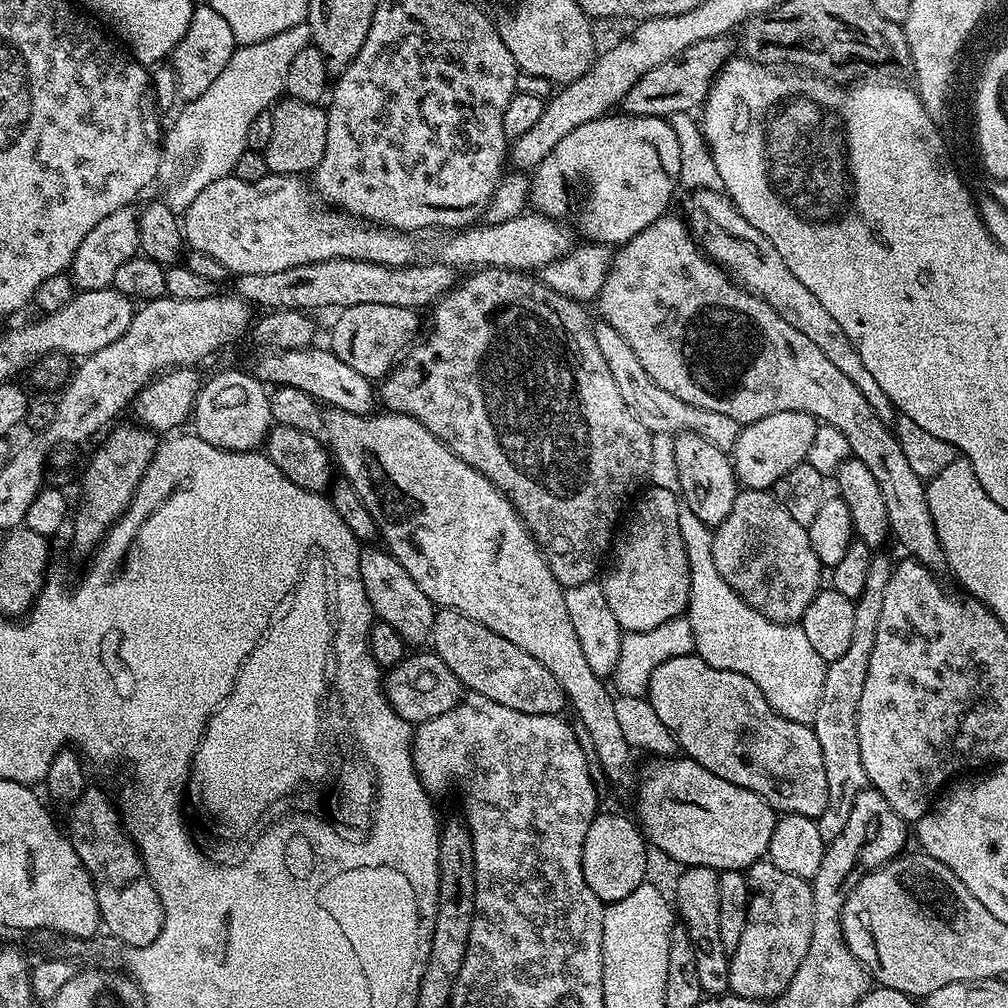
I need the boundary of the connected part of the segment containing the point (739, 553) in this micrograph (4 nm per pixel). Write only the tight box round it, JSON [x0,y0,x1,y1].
[710,491,822,624]

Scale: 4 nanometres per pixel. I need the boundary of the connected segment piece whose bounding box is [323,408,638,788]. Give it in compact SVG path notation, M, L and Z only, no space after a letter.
M328 408L327 411L324 413L324 430L323 435L326 437L326 444L327 447L330 449L330 455L335 461L335 463L338 465L339 471L340 468L342 471L343 479L346 479L350 482L350 486L354 486L354 490L358 490L358 498L362 498L362 502L366 506L366 510L370 510L370 514L376 519L376 531L378 533L379 539L383 541L383 543L386 545L389 552L391 552L392 557L394 557L398 562L402 562L402 567L405 568L406 574L410 574L410 578L414 578L414 582L418 582L418 590L422 590L422 594L426 594L426 598L430 598L433 602L433 605L439 606L440 608L453 608L454 610L458 610L462 615L464 615L466 618L470 618L474 622L478 622L482 626L486 626L490 630L494 630L494 634L498 634L502 638L506 638L506 642L514 642L514 646L518 646L518 650L526 650L526 654L530 654L530 658L538 658L538 662L542 662L542 666L546 666L546 670L550 670L550 674L554 674L554 678L558 678L558 686L562 686L562 690L564 691L564 695L566 697L567 703L570 705L570 708L573 708L574 711L576 711L576 716L578 719L580 719L579 727L582 729L584 727L583 735L586 737L588 735L587 743L590 745L592 743L591 751L594 753L596 751L596 756L598 759L600 759L600 768L602 771L605 772L606 775L608 775L608 780L612 784L617 784L618 787L624 788L627 786L628 783L631 782L632 779L635 781L638 776L638 772L635 772L634 769L632 769L632 755L634 755L633 749L629 747L629 744L626 742L625 735L621 733L621 726L619 723L617 723L617 716L614 711L614 696L613 693L610 691L608 693L608 688L603 679L601 677L598 677L594 674L594 670L590 670L590 666L588 663L586 663L586 657L582 655L582 646L578 643L578 634L574 634L574 622L570 622L570 614L566 614L566 598L564 597L564 589L560 587L560 583L554 578L554 574L550 570L550 566L546 562L546 558L544 555L540 553L540 548L536 545L536 540L529 534L528 527L524 524L524 519L520 517L517 512L514 510L514 506L512 503L509 502L508 499L505 498L504 495L501 494L501 492L495 488L495 486L492 485L490 482L490 478L486 478L481 472L478 470L474 470L474 466L470 466L466 462L462 462L462 458L458 458L458 454L454 454L451 450L449 450L444 443L438 439L437 436L434 434L430 434L430 430L426 430L426 426L422 426L422 422L418 422L415 418L415 416L409 416L405 414L403 411L400 410L388 410L385 411L388 412L385 414L385 416L376 416L377 414L369 414L365 417L359 416L358 414L350 414L346 410L342 410L341 408Z

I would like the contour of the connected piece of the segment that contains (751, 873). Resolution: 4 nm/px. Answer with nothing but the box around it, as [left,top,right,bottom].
[728,860,814,1001]

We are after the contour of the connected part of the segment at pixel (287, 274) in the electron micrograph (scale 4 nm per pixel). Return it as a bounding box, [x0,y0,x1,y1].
[235,260,458,310]

